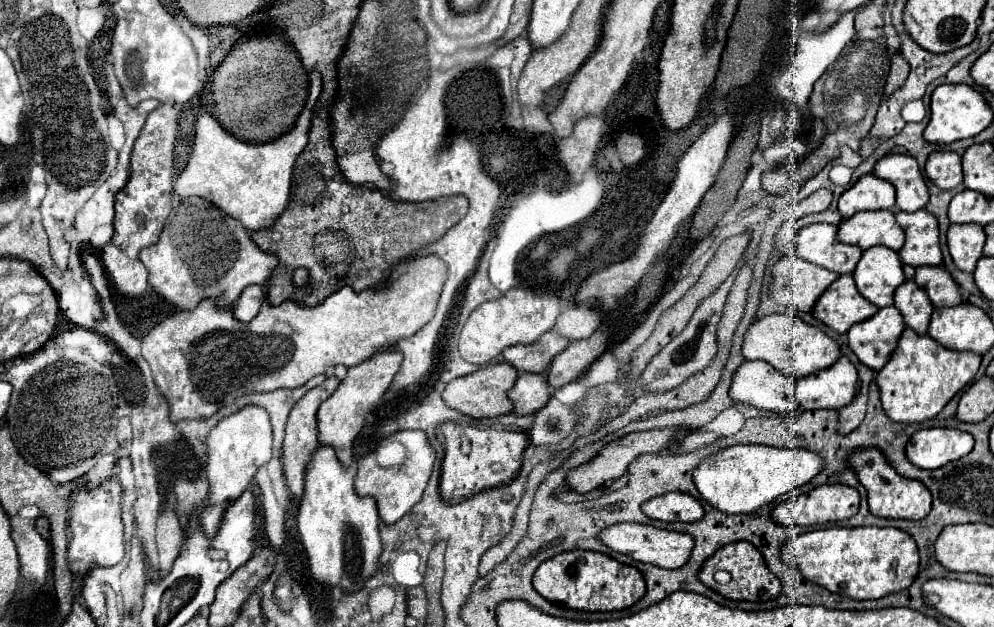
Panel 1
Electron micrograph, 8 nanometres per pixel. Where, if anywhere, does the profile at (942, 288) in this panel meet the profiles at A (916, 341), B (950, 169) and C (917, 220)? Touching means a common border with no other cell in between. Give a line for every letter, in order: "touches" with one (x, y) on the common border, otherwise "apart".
A: apart
B: apart
C: touches (928, 265)

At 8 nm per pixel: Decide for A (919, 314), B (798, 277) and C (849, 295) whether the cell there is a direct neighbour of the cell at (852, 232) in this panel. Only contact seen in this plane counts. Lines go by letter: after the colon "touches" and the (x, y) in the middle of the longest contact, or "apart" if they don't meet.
A: apart
B: apart
C: apart

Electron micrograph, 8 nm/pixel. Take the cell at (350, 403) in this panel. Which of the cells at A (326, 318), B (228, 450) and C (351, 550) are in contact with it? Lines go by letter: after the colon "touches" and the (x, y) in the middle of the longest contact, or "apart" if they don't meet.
A: touches (369, 357)
B: apart
C: touches (336, 455)

